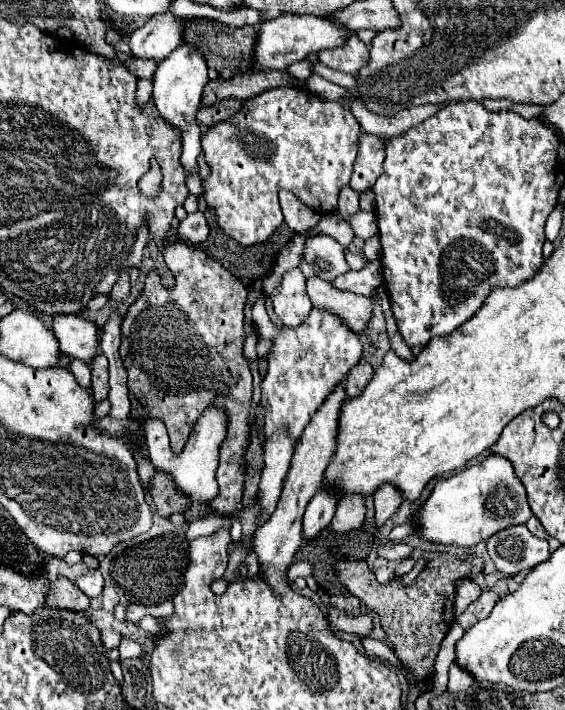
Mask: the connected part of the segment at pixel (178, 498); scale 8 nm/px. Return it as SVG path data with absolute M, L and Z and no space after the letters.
M155 470L155 476L151 478L147 490L151 494L157 514L163 518L171 514L183 514L193 504L193 500L187 498L187 494L183 494L175 486L175 482L171 482L171 476L161 470Z

